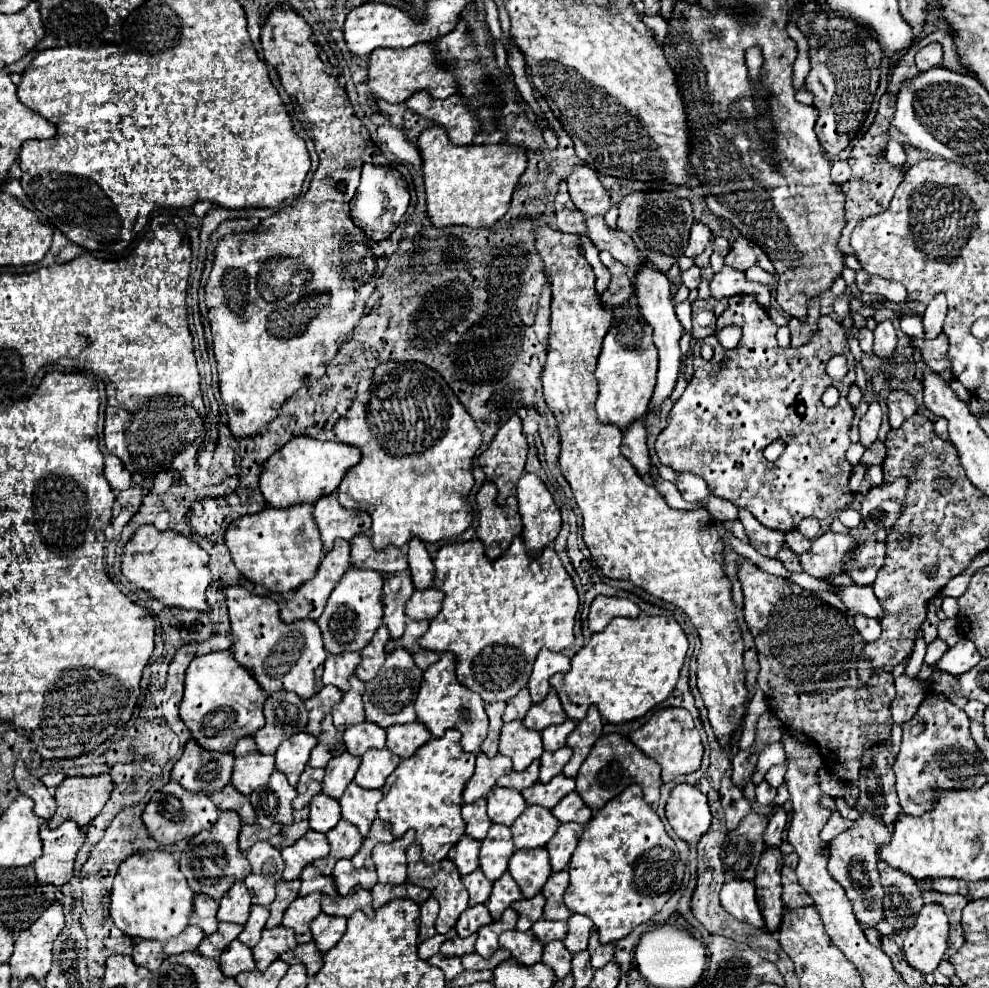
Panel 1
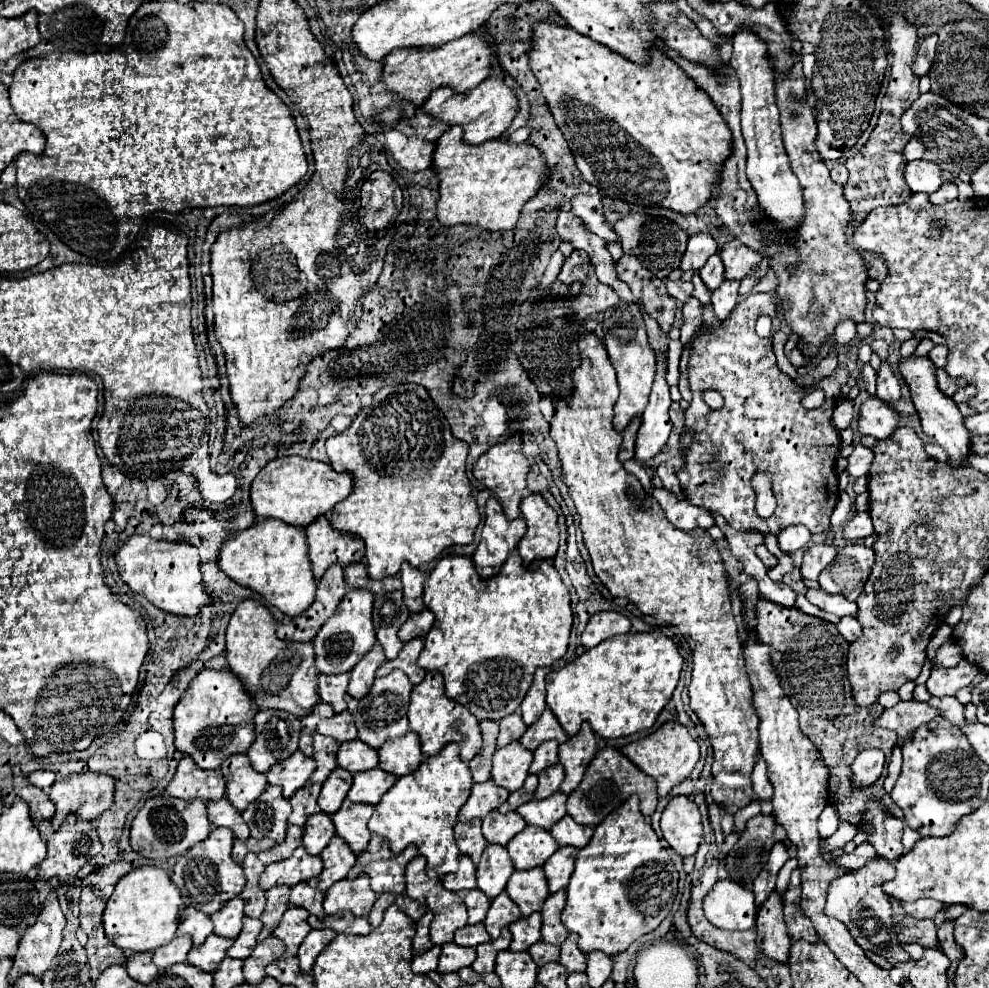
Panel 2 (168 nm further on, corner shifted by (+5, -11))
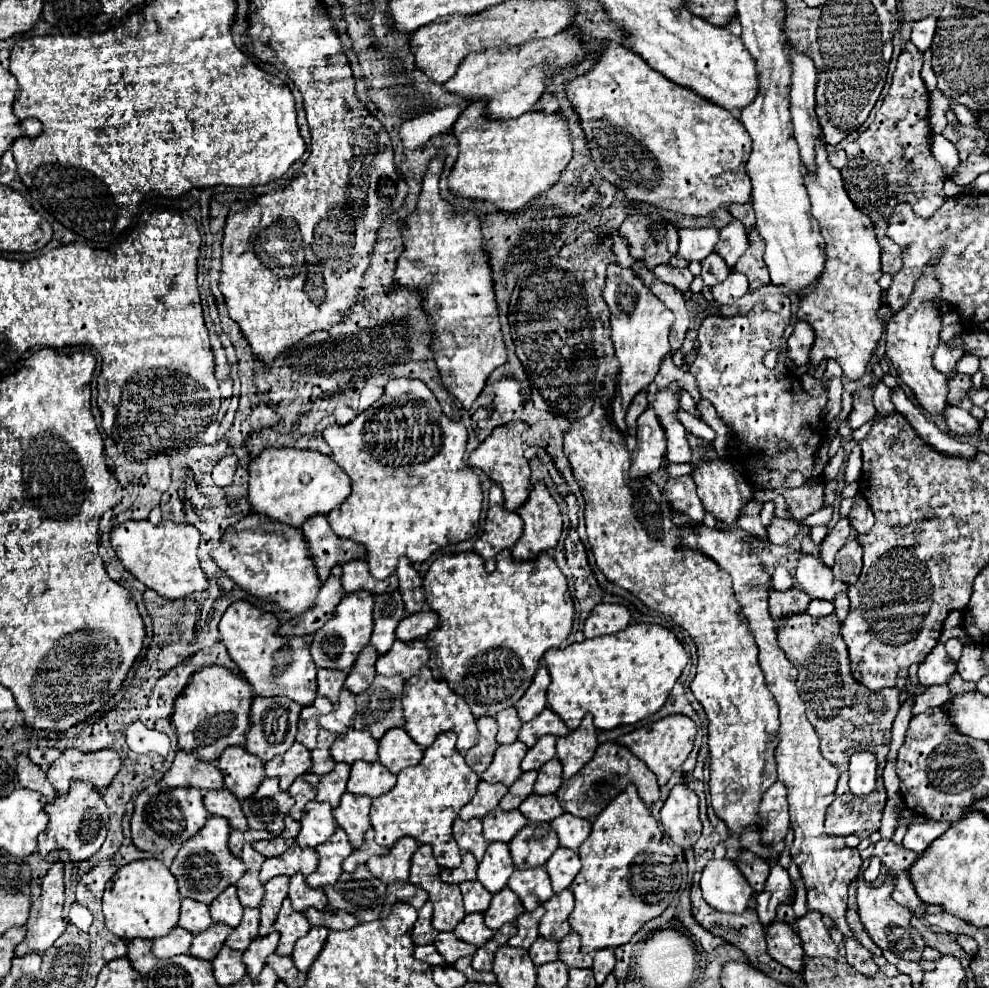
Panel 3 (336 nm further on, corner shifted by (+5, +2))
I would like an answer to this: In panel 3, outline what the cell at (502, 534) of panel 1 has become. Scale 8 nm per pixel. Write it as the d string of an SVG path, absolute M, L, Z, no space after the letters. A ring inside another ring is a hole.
M495 484L489 492L489 510L483 536L475 542L475 552L483 556L487 572L495 570L495 556L501 550L511 550L523 532L523 520L517 512L503 508L503 492Z

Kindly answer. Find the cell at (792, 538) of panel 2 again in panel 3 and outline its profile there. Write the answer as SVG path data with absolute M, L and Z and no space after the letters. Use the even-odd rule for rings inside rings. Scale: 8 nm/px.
M771 518L767 526L767 536L773 544L785 544L799 532L799 522L797 520L781 520L781 518Z

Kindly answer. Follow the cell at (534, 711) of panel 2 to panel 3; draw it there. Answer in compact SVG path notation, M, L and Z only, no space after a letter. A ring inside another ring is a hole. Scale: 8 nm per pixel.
M541 666L531 682L531 686L527 688L525 696L517 702L517 712L519 712L519 718L521 722L529 722L533 720L539 712L543 712L547 708L547 702L545 702L545 692L547 692L547 686L549 686L551 678L549 678L549 672L545 666Z

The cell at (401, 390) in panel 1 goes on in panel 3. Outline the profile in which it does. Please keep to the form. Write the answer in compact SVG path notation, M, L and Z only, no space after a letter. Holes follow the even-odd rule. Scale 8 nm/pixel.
M389 380L385 394L371 408L345 426L327 426L323 440L331 448L331 458L353 482L347 500L331 510L327 520L337 536L351 538L367 548L367 564L377 580L385 580L395 572L399 556L407 556L413 564L425 562L447 544L463 542L477 534L483 494L479 476L463 462L467 430L461 422L449 420L441 412L439 402L421 380Z

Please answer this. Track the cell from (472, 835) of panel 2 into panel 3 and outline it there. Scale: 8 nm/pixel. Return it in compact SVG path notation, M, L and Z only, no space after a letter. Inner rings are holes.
M457 818L453 824L453 836L463 852L471 852L477 858L477 862L483 858L483 854L487 850L487 842L483 840L481 820L473 818L469 822L463 822Z

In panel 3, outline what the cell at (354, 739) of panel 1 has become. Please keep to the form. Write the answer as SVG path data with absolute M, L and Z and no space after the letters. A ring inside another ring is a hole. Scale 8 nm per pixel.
M351 728L347 736L337 736L331 746L331 756L335 762L353 764L357 760L375 762L377 760L377 740L371 740L369 732Z

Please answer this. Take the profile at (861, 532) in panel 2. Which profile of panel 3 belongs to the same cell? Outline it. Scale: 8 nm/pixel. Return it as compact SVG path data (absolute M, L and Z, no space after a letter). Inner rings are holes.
M841 518L831 528L831 532L825 536L825 540L819 544L819 556L821 556L823 564L827 564L827 566L835 564L835 554L847 542L849 534L851 534L851 522L847 518Z

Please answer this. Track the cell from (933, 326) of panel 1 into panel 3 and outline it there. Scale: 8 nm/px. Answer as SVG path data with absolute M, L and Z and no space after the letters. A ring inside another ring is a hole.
M941 342L939 346L937 346L937 350L935 350L935 356L933 356L933 366L939 370L939 372L943 372L947 378L951 378L951 376L955 376L955 372L957 372L957 362L963 358L963 348L953 348L953 350L949 350L947 348L947 344L945 342Z

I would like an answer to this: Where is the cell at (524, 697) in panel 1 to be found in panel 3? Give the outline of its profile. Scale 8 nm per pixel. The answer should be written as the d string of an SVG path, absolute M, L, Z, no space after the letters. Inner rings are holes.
M507 708L503 712L499 712L495 716L497 724L499 724L499 734L497 734L497 742L499 744L511 744L517 740L519 728L521 728L521 720L517 716L515 708Z

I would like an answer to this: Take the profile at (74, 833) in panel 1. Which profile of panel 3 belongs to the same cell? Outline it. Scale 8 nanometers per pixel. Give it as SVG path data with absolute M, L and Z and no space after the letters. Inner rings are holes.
M75 780L71 782L69 792L65 796L57 796L57 800L49 806L49 824L39 834L39 854L47 856L51 850L63 848L71 854L73 862L87 860L103 846L107 834L107 822L109 814L105 800L101 798L101 792L97 792L93 784Z

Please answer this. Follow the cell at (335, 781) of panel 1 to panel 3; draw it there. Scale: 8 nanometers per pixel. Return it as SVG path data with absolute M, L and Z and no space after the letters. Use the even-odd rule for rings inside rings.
M335 764L333 772L325 774L317 784L317 802L329 802L333 808L339 804L341 794L345 792L345 784L349 778L347 764Z

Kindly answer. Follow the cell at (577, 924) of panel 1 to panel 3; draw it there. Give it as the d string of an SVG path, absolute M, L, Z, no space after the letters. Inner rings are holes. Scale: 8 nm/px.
M569 932L565 938L559 940L559 960L567 966L579 966L579 968L591 968L593 956L581 952L581 940L575 932Z

